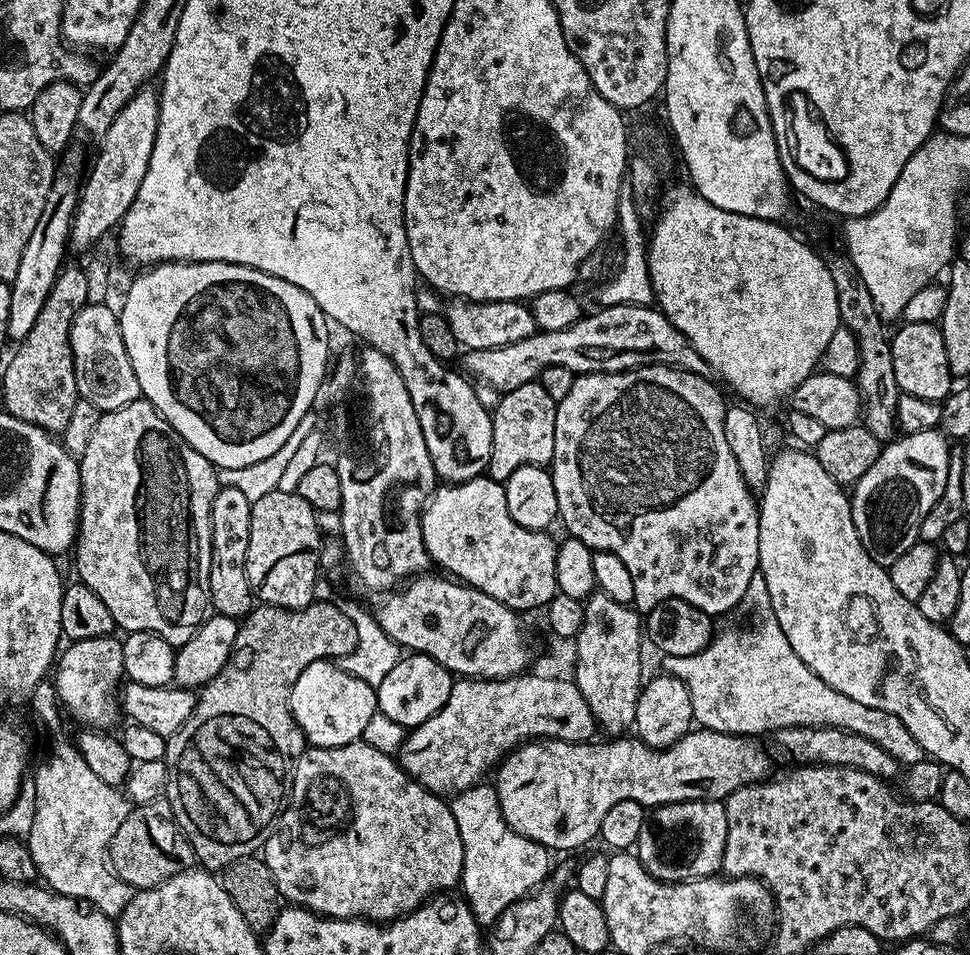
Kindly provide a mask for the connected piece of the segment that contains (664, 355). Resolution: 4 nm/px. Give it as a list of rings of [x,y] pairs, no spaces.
[[[615,304],[609,308],[597,307],[597,312],[581,315],[574,326],[566,330],[537,330],[530,338],[510,342],[510,346],[494,346],[490,350],[467,349],[463,371],[473,381],[494,386],[501,394],[518,390],[526,382],[536,380],[550,366],[562,366],[573,374],[586,372],[629,372],[632,368],[644,368],[647,364],[665,364],[681,368],[699,376],[708,376],[708,364],[694,350],[694,346],[655,306],[643,308],[633,304]]]

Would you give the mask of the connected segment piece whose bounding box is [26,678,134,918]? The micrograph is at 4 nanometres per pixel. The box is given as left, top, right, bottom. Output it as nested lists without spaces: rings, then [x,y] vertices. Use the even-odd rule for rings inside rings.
[[[46,678],[34,686],[31,704],[36,728],[48,743],[48,753],[36,772],[34,768],[32,776],[37,793],[34,822],[26,839],[30,858],[34,858],[39,879],[57,896],[85,900],[107,916],[119,917],[132,901],[134,890],[112,871],[108,847],[134,805],[117,785],[102,782],[102,778],[86,766],[86,758],[77,750],[73,737],[64,733],[56,685],[51,679]]]

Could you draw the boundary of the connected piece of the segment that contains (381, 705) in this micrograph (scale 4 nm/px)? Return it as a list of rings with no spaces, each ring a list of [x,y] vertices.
[[[408,654],[386,674],[386,678],[382,678],[380,684],[375,685],[376,706],[383,716],[390,718],[390,722],[398,722],[401,728],[411,730],[442,710],[446,698],[450,698],[453,683],[453,673],[434,662],[434,658]]]

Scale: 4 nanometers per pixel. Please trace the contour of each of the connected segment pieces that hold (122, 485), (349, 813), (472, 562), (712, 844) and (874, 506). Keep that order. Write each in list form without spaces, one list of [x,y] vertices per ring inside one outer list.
[[[143,398],[130,402],[113,412],[106,412],[95,417],[96,425],[84,444],[84,453],[79,453],[80,461],[80,531],[76,537],[74,553],[76,552],[76,572],[79,583],[90,586],[102,602],[106,602],[110,614],[114,614],[117,629],[125,633],[153,632],[173,646],[179,646],[196,635],[196,629],[204,623],[211,609],[209,598],[209,574],[212,561],[212,527],[210,514],[212,503],[218,491],[217,469],[198,450],[190,447],[166,422],[166,418],[149,400]]]
[[[357,742],[333,748],[305,747],[304,753],[296,760],[296,767],[290,773],[290,791],[287,793],[286,803],[283,805],[272,833],[268,835],[268,841],[264,843],[262,859],[265,866],[274,874],[274,882],[281,897],[289,905],[308,908],[320,916],[332,916],[336,920],[359,918],[373,922],[387,922],[397,920],[399,916],[404,916],[407,912],[413,912],[429,898],[445,890],[455,889],[460,883],[464,865],[464,847],[462,834],[458,834],[458,822],[454,822],[454,814],[447,799],[423,788],[400,767],[389,753],[369,744]]]
[[[475,476],[461,484],[444,484],[428,497],[420,514],[422,538],[429,557],[441,564],[445,573],[451,574],[457,581],[482,590],[482,594],[490,594],[506,607],[524,614],[527,608],[543,609],[558,592],[554,562],[556,561],[557,537],[548,535],[547,531],[535,532],[526,530],[526,526],[518,526],[514,518],[510,518],[510,510],[506,510],[509,493],[504,493],[505,485],[491,476]]]
[[[687,800],[686,802],[678,802],[677,804],[662,804],[658,808],[651,809],[647,813],[642,830],[638,834],[634,845],[634,855],[642,862],[644,869],[654,878],[659,880],[697,880],[703,876],[715,876],[721,871],[720,863],[722,862],[722,854],[726,846],[726,810],[723,803],[719,800]]]
[[[940,428],[921,430],[919,434],[909,436],[901,435],[881,447],[878,462],[874,462],[874,466],[870,466],[870,470],[866,470],[866,474],[862,474],[860,481],[851,489],[854,526],[866,554],[870,554],[874,562],[890,566],[920,540],[922,518],[930,514],[934,502],[938,502],[938,498],[942,498],[942,490],[946,490],[946,478],[954,455],[953,449],[948,449],[948,445],[950,440]]]

